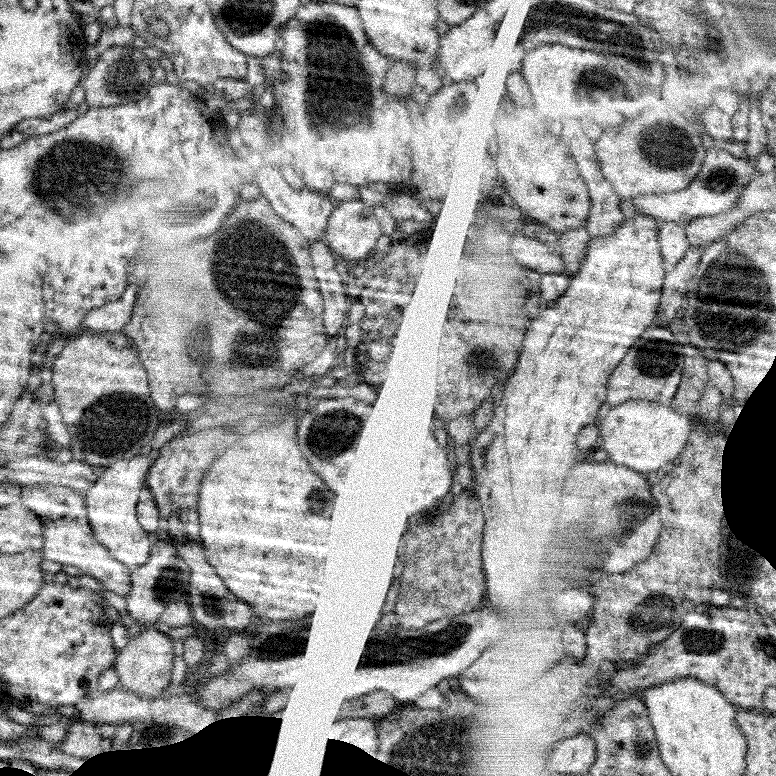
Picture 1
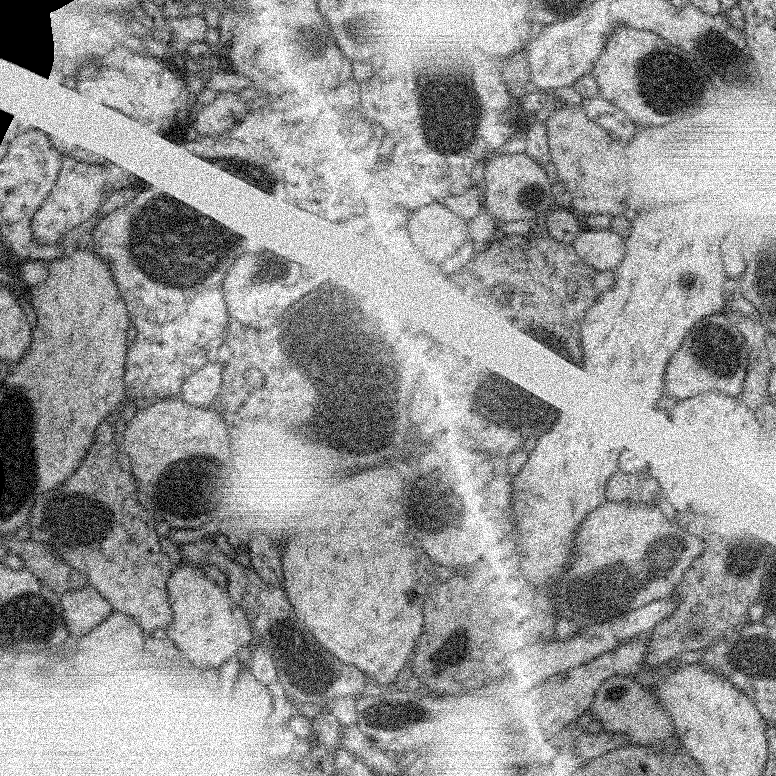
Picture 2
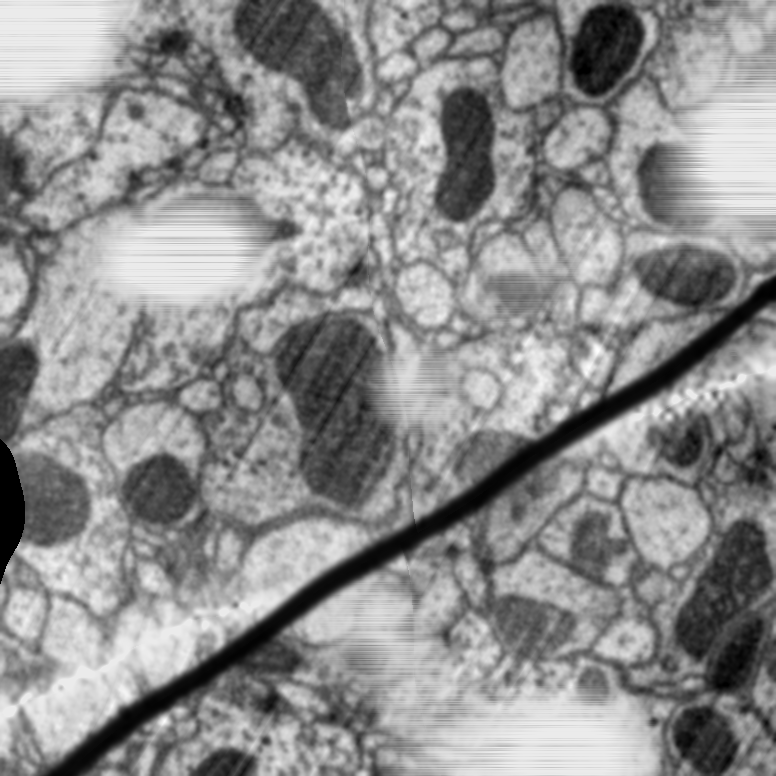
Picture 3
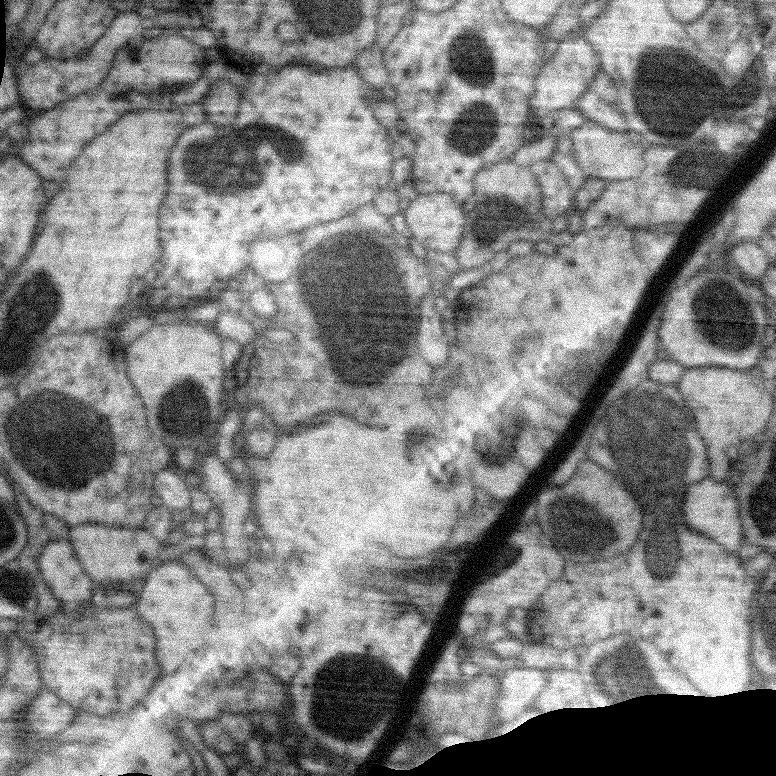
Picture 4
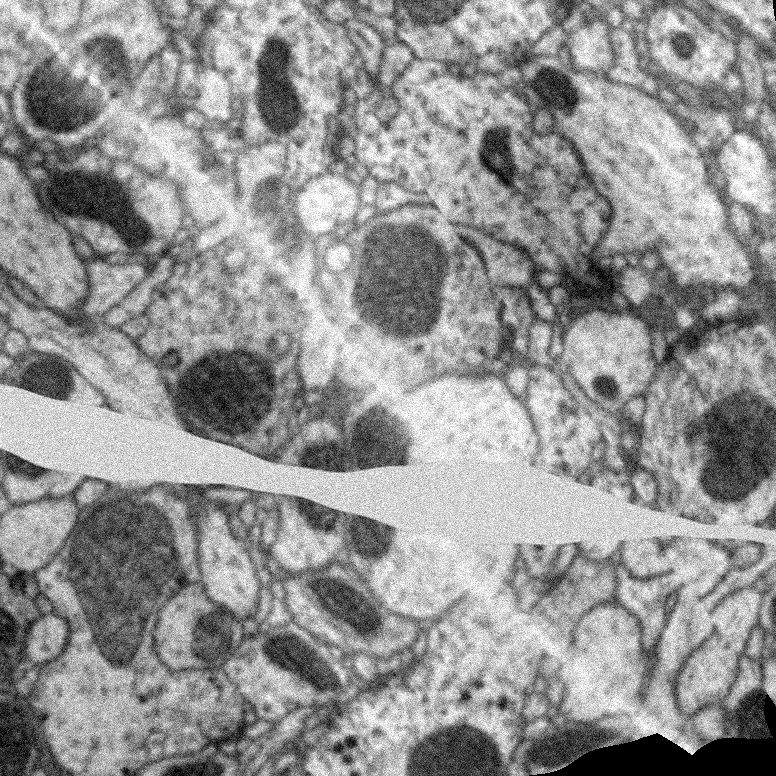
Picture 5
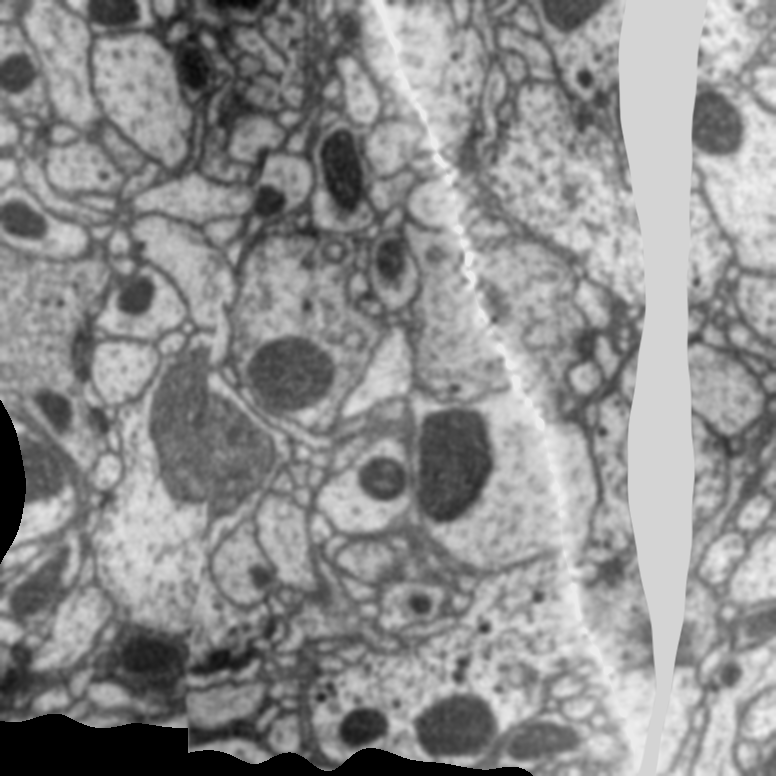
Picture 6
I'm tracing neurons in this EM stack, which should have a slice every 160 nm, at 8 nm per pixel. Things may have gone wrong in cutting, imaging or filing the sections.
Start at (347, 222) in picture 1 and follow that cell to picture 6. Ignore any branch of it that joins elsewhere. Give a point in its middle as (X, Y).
(442, 203)

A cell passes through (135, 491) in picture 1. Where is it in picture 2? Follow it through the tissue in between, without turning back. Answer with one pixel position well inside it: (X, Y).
(208, 628)

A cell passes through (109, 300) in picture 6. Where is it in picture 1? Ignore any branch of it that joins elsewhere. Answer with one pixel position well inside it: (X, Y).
(651, 369)

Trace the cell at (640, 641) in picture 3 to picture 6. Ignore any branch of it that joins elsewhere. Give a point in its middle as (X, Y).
(108, 470)

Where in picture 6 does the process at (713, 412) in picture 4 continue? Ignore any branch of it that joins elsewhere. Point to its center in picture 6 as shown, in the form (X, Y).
(120, 369)

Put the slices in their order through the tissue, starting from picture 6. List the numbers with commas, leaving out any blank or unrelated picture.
6, 5, 4, 3, 2, 1

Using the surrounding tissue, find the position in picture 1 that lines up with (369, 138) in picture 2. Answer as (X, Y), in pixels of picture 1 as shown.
(263, 123)

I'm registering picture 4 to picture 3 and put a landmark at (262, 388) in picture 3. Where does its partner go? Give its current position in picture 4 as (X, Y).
(273, 310)

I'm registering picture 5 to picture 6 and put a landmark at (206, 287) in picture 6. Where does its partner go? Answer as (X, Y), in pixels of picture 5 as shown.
(114, 366)

